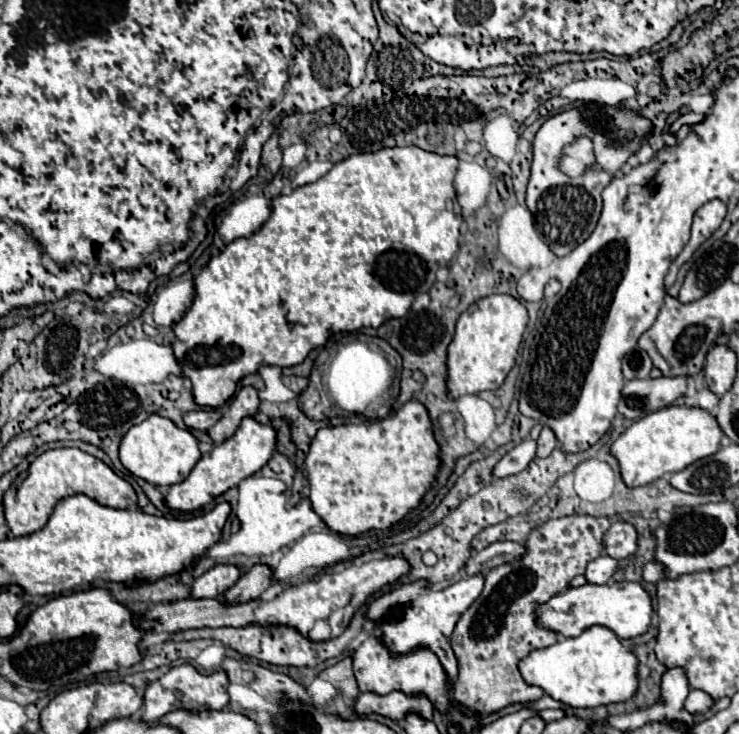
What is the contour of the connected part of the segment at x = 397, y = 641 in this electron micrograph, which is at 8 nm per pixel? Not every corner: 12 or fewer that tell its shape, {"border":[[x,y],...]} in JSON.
{"border":[[484,578],[444,590],[396,586],[366,606],[376,634],[402,656],[434,652],[454,682],[450,634]]}

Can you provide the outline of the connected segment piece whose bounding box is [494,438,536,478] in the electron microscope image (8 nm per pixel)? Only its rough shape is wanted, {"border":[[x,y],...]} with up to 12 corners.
{"border":[[526,438],[496,466],[494,476],[522,472],[536,458],[536,442]]}

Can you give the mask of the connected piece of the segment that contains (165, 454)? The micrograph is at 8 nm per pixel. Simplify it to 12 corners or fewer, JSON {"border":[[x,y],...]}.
{"border":[[152,414],[120,444],[124,468],[172,486],[200,456],[192,432]]}

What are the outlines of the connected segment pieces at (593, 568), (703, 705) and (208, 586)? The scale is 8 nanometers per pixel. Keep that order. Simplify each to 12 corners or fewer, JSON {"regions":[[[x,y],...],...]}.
{"regions":[[[598,556],[586,566],[590,584],[606,584],[618,560]],[[690,690],[684,708],[690,714],[710,710],[716,700],[702,690]],[[218,564],[194,580],[190,598],[218,598],[240,578]]]}

